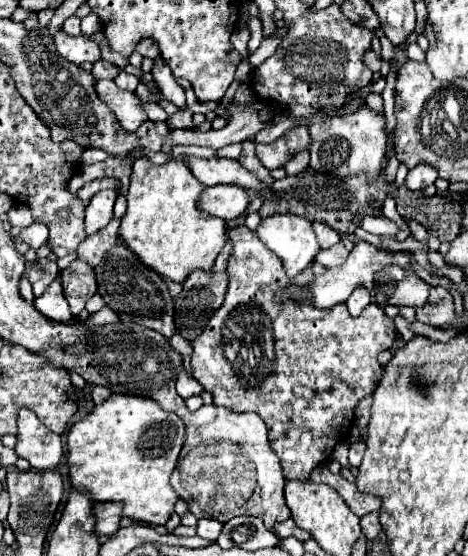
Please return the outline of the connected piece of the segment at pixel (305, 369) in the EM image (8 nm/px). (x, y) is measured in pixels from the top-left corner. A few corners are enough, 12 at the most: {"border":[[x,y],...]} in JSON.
{"border":[[247,226],[191,342],[217,406],[257,412],[285,476],[347,440],[395,324],[283,300]]}

